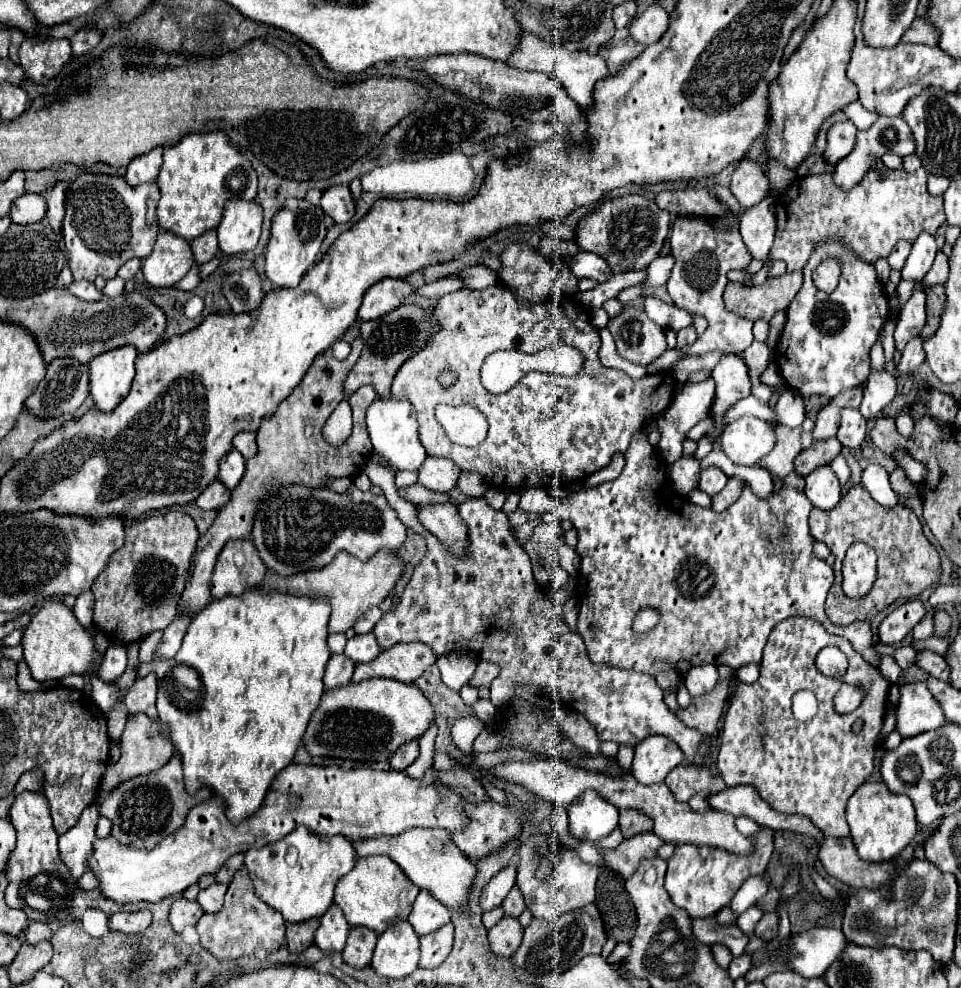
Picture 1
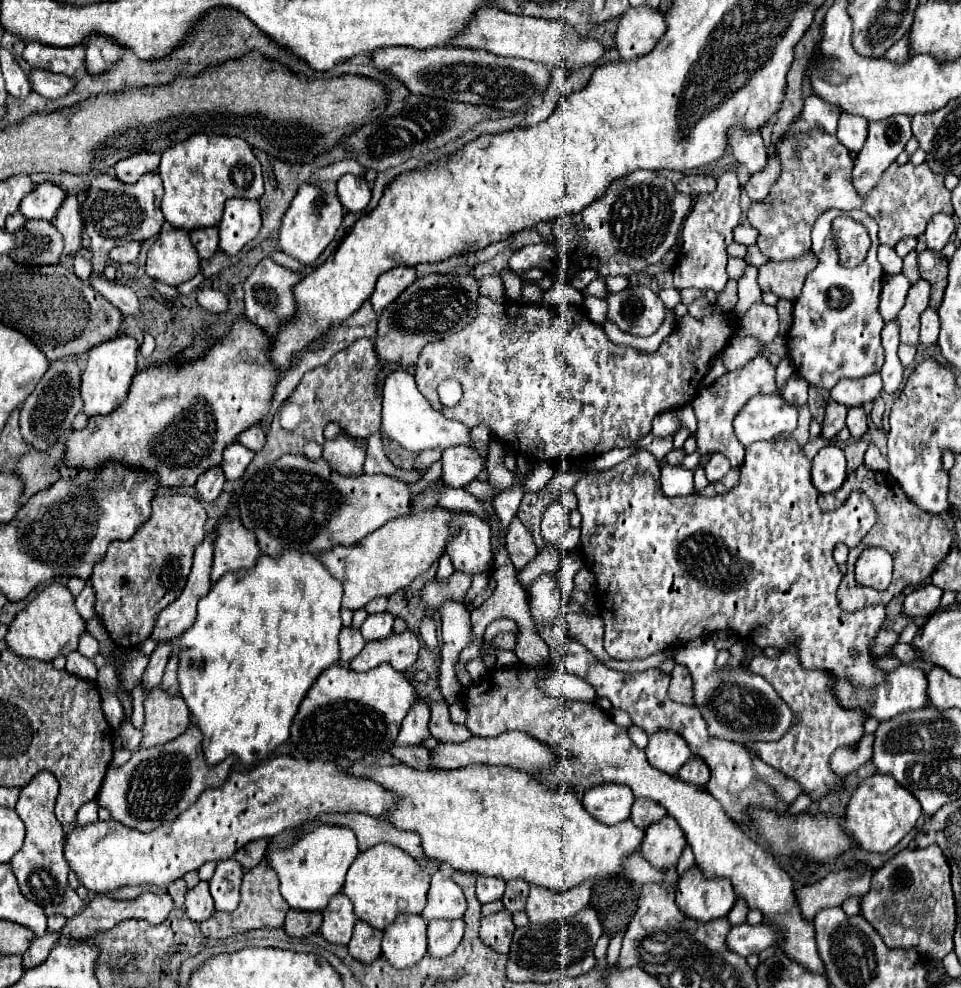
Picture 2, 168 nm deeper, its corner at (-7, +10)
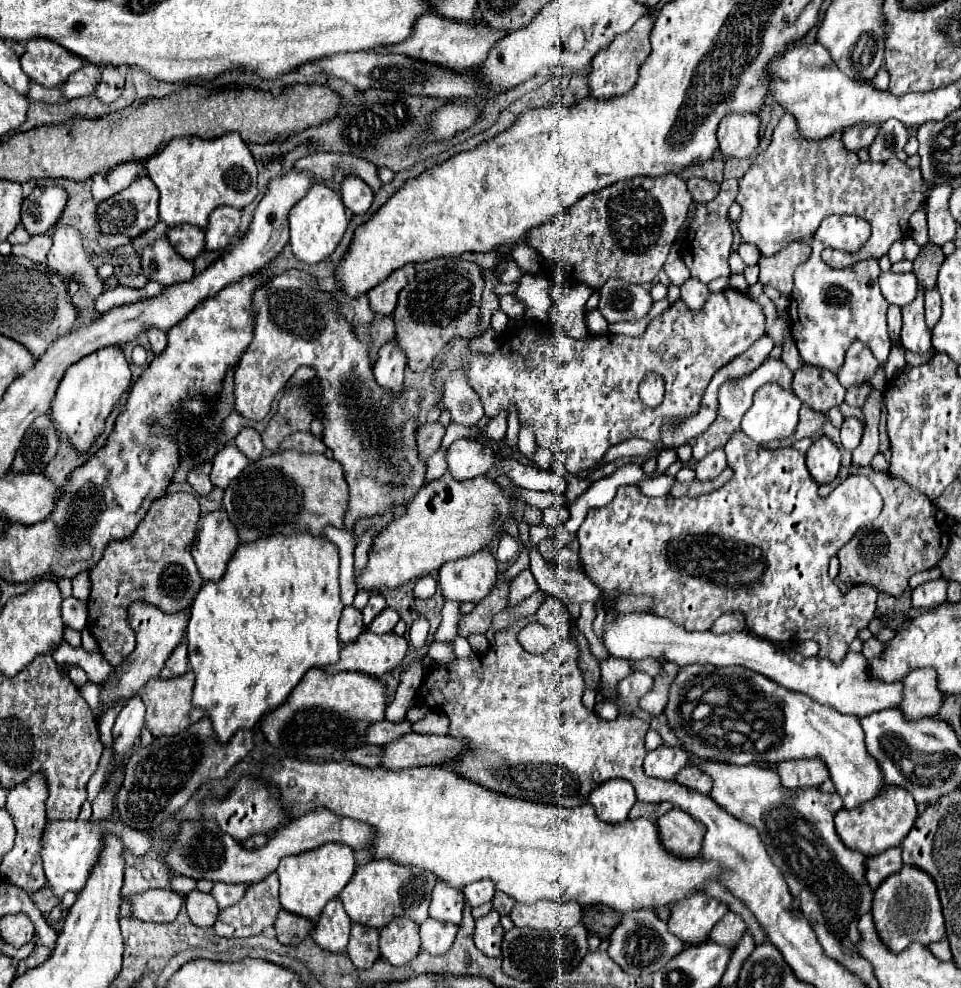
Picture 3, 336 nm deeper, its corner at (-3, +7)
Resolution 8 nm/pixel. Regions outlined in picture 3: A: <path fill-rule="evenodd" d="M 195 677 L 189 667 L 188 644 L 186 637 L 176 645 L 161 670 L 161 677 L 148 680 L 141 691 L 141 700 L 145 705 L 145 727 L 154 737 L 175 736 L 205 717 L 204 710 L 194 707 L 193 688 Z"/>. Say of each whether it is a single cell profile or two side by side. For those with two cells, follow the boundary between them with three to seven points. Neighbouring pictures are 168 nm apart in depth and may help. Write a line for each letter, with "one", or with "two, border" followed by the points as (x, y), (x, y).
A: two, border (189, 670), (181, 675), (161, 677)

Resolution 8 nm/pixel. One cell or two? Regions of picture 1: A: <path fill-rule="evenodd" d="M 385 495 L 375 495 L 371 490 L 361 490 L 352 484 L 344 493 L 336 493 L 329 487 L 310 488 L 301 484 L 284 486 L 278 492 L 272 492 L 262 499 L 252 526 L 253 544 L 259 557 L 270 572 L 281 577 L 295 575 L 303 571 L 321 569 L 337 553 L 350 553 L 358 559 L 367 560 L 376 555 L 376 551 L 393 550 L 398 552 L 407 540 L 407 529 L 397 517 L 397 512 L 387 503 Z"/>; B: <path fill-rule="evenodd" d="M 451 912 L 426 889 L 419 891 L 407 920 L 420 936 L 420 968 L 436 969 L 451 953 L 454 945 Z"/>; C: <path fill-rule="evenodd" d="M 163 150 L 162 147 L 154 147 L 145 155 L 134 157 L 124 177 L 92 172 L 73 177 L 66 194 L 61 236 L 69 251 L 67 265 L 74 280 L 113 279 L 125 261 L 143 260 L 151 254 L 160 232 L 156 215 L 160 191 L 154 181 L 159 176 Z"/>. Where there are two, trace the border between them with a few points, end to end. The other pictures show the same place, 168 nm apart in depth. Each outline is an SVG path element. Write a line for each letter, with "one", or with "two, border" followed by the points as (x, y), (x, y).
A: one
B: two, border (450, 922), (435, 930), (420, 936)
C: two, border (124, 177), (124, 180), (132, 185), (148, 181), (153, 182)

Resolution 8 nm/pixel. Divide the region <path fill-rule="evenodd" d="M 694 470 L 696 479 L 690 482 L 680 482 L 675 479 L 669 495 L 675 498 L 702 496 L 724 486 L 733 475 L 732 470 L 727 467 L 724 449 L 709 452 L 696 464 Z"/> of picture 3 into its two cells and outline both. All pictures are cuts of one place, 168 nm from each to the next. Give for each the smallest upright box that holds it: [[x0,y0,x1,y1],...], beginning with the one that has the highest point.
[[695,449,727,481],[669,467,732,498]]

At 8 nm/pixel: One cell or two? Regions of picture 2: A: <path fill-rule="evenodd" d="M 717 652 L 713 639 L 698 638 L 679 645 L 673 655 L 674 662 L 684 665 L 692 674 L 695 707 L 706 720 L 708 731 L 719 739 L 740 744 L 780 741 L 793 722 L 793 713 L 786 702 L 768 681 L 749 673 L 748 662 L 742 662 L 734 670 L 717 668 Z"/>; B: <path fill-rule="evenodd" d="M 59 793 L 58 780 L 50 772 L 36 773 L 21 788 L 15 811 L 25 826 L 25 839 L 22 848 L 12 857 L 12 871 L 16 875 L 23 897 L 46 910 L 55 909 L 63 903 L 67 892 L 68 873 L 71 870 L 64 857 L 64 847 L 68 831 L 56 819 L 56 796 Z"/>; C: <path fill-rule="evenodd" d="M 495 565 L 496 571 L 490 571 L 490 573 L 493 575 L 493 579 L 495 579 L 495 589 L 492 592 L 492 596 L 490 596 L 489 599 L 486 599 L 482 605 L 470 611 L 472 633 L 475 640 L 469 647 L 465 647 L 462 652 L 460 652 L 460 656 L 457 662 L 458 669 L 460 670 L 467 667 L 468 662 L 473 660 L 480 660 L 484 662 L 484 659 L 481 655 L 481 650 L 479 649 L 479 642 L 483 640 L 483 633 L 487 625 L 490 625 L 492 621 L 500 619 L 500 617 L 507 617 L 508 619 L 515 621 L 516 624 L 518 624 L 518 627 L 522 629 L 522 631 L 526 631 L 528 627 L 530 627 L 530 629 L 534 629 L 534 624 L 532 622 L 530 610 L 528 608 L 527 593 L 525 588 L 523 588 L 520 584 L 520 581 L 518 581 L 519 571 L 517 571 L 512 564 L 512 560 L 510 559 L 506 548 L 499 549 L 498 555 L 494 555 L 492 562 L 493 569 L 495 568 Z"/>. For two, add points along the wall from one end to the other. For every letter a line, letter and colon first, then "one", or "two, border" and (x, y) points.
A: one
B: one
C: one

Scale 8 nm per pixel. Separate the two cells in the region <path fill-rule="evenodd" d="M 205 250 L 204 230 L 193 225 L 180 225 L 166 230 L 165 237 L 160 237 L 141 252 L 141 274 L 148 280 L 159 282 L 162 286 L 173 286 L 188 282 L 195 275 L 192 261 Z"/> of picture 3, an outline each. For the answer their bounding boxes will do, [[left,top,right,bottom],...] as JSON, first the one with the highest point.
[[166,225,205,261],[141,237,195,287]]

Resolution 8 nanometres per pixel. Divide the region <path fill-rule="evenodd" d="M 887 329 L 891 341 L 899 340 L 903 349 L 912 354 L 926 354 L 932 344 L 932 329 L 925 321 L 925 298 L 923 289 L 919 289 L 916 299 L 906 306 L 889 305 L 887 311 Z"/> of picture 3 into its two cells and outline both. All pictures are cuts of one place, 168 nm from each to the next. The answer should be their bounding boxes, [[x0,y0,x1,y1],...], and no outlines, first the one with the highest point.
[[900,289,932,354],[887,304,902,343]]

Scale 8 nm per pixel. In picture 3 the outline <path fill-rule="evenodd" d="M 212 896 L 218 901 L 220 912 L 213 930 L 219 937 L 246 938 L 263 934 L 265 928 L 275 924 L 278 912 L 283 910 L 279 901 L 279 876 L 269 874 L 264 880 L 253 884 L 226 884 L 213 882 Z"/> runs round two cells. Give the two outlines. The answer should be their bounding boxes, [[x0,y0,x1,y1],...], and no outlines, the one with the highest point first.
[[213,872,283,939],[212,882,247,911]]

